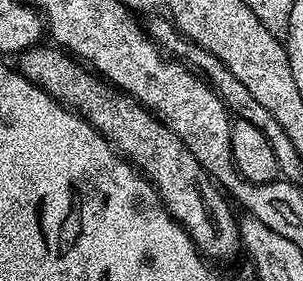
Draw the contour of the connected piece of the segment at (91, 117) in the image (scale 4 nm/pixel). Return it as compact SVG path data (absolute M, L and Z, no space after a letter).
M53 44L45 45L33 45L19 54L21 75L27 80L31 80L39 88L43 88L43 92L47 92L56 102L62 102L69 109L77 111L113 145L113 149L121 157L132 162L157 189L161 203L167 208L169 215L186 230L206 259L212 260L214 263L225 262L228 258L235 257L237 250L239 254L242 244L238 215L233 215L234 207L227 201L226 195L222 193L217 183L199 164L199 160L195 160L195 156L191 156L187 144L183 144L183 140L179 140L179 136L175 136L175 132L171 132L171 128L164 126L161 119L157 115L149 113L136 98L129 97L128 94L118 90L116 86L102 80L96 73L82 65L73 54Z

